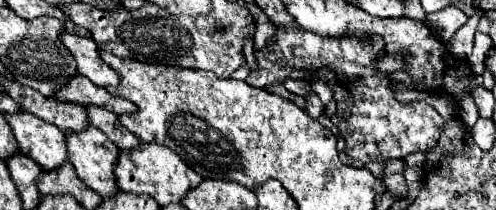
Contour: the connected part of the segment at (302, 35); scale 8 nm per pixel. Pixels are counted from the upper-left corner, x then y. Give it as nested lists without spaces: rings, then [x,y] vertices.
[[[277,28],[275,40],[261,52],[255,52],[255,56],[259,60],[259,70],[251,72],[251,76],[247,78],[247,82],[255,88],[265,88],[267,84],[283,82],[285,78],[303,78],[311,82],[323,76],[333,90],[333,98],[337,100],[337,114],[331,120],[345,138],[345,152],[363,164],[383,162],[387,158],[405,158],[407,154],[413,152],[427,152],[437,144],[441,136],[443,118],[439,116],[439,112],[427,102],[407,102],[407,104],[397,102],[391,92],[389,76],[377,74],[373,68],[377,56],[373,56],[373,52],[357,44],[357,40],[321,40],[321,36],[313,36],[303,28]]]

